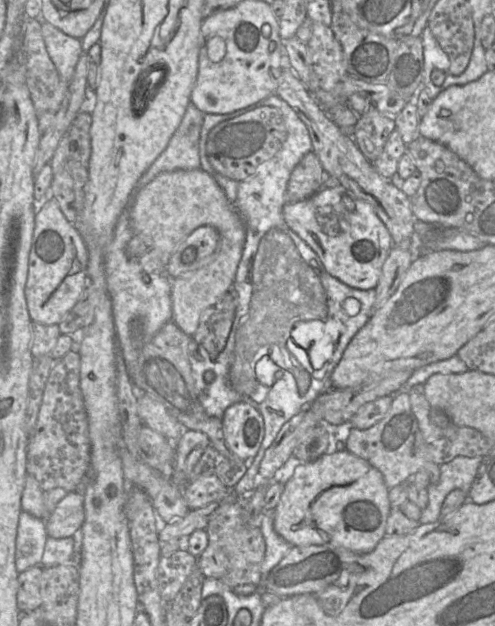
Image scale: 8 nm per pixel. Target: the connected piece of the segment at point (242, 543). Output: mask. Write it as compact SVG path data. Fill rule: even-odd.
M237 501L223 503L214 511L205 529L208 546L198 557L197 566L206 578L221 581L238 596L249 596L258 592L261 584L266 544L261 529L248 526L242 519L239 505Z

